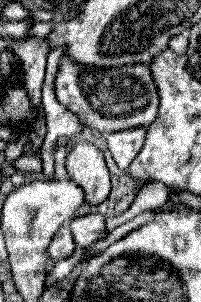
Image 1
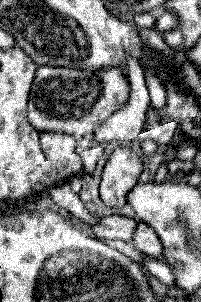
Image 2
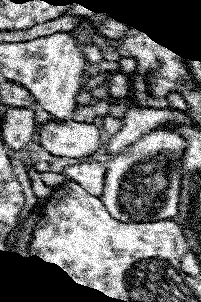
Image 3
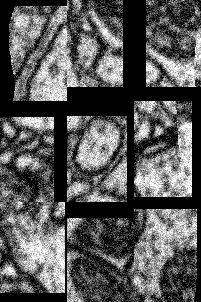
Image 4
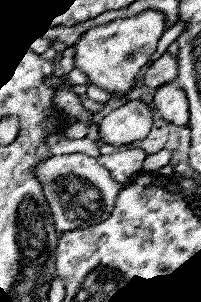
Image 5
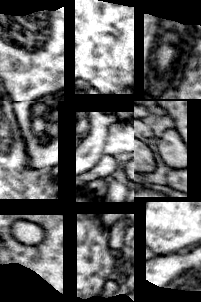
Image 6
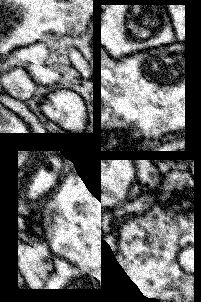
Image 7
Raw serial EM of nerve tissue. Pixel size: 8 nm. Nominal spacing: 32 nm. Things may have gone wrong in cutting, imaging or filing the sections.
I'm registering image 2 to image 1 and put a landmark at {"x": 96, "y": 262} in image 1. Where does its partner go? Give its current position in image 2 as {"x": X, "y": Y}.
{"x": 113, "y": 255}

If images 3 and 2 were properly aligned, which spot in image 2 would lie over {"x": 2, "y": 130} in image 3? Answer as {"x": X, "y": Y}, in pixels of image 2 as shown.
{"x": 103, "y": 242}

